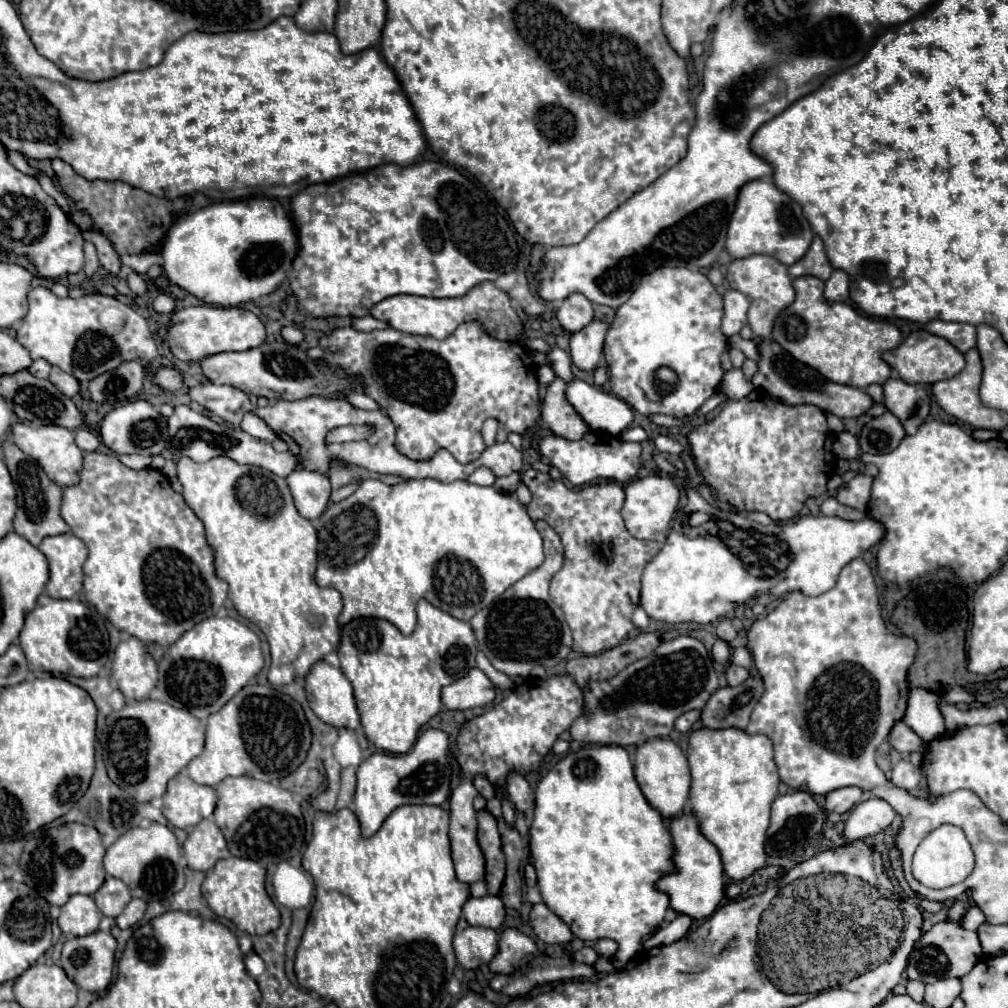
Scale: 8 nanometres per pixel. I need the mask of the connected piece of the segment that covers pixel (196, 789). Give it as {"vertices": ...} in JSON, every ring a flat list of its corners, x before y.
{"vertices":[[179,772,163,796,163,816,175,828,193,828,209,818,217,806,217,794,211,786,195,784,185,772]]}

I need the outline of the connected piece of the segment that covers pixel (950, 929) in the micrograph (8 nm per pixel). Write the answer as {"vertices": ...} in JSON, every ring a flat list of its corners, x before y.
{"vertices":[[937,922,915,944,915,950,909,956,907,974,911,980,921,980,925,984,943,978,961,978,981,960,981,954,977,932,969,932,955,922]]}

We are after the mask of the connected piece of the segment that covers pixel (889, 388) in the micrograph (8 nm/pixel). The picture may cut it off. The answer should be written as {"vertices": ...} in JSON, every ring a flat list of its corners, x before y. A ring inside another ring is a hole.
{"vertices":[[889,378,883,384,885,408,899,418,907,434,915,434,929,414,929,396,921,384,907,384,899,378]]}

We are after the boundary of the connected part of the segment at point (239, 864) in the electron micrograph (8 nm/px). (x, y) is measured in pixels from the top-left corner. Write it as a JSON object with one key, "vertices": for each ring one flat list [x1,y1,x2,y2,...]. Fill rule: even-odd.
{"vertices":[[225,858,215,864,203,882,203,896,209,908,223,918,229,918,239,930,249,934,267,934,279,928,279,910,265,890,265,868,247,858]]}

